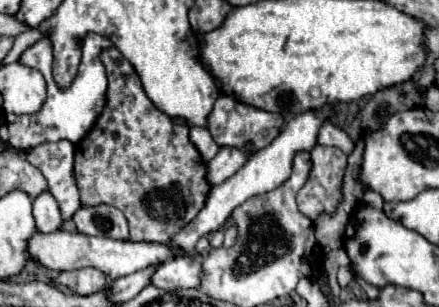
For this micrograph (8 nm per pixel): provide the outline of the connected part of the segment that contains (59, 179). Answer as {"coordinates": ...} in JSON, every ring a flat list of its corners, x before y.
{"coordinates":[[68,140,44,142,24,150,24,154,48,180,48,190,56,198,62,218,72,218,80,206,80,194,74,180,74,144]]}

